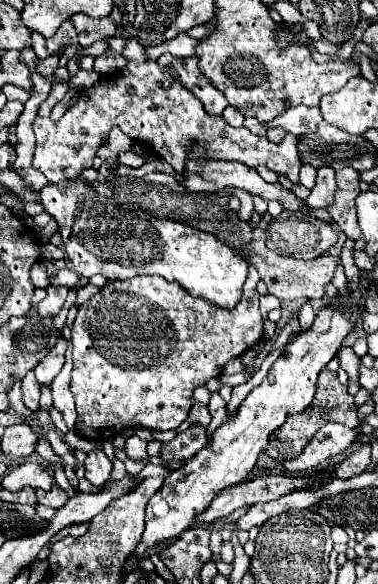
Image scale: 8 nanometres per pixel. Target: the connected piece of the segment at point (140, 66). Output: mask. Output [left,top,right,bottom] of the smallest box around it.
[32,38,302,184]

